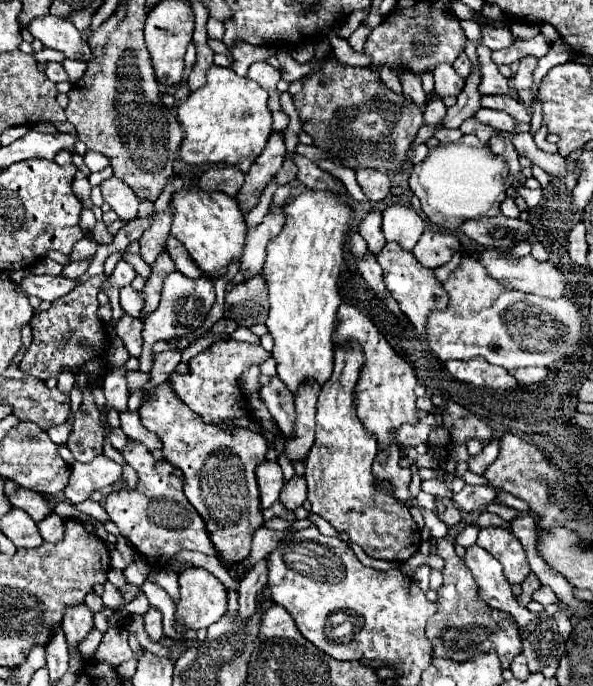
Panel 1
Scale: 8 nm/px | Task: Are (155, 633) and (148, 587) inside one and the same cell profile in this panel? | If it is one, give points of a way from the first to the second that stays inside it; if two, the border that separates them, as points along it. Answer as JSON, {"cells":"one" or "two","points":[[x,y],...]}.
{"cells":"two","points":[[151,607],[157,608],[162,613],[164,635]]}

